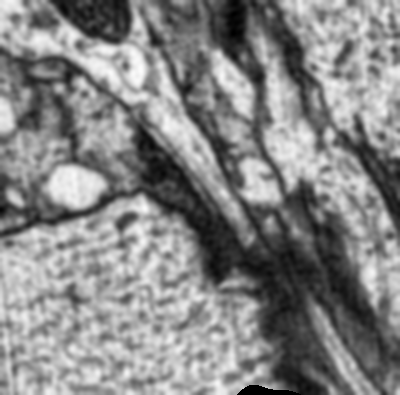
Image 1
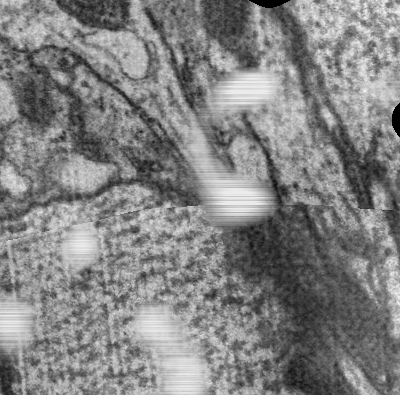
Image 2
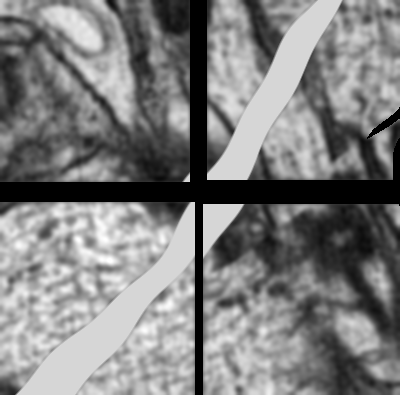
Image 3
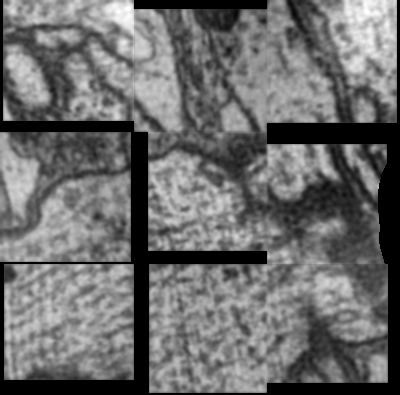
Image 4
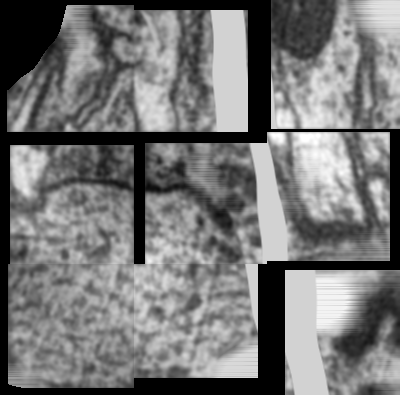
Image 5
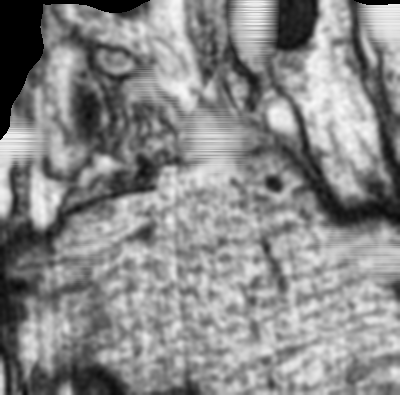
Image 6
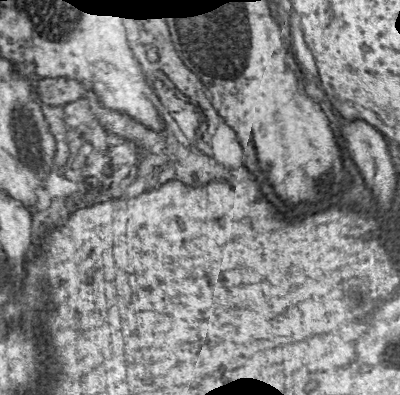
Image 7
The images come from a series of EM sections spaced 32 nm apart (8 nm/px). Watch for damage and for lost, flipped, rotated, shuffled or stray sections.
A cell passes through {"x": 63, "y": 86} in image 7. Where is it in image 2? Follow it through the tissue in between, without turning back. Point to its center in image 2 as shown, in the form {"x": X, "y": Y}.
{"x": 50, "y": 58}

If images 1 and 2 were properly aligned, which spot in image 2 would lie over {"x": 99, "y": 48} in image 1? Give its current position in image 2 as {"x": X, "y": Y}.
{"x": 98, "y": 36}

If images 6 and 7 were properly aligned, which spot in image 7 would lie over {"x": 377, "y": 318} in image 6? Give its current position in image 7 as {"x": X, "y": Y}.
{"x": 326, "y": 324}

